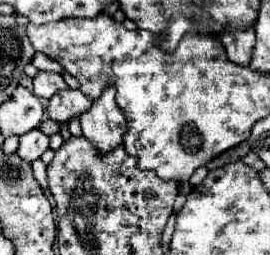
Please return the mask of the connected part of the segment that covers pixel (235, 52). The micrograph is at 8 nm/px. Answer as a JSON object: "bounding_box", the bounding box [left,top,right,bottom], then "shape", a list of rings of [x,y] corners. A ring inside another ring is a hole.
{"bounding_box":[218,28,254,64],"shape":[[[230,28],[218,36],[228,52],[228,58],[236,64],[248,64],[254,48],[254,30],[252,28]]]}

